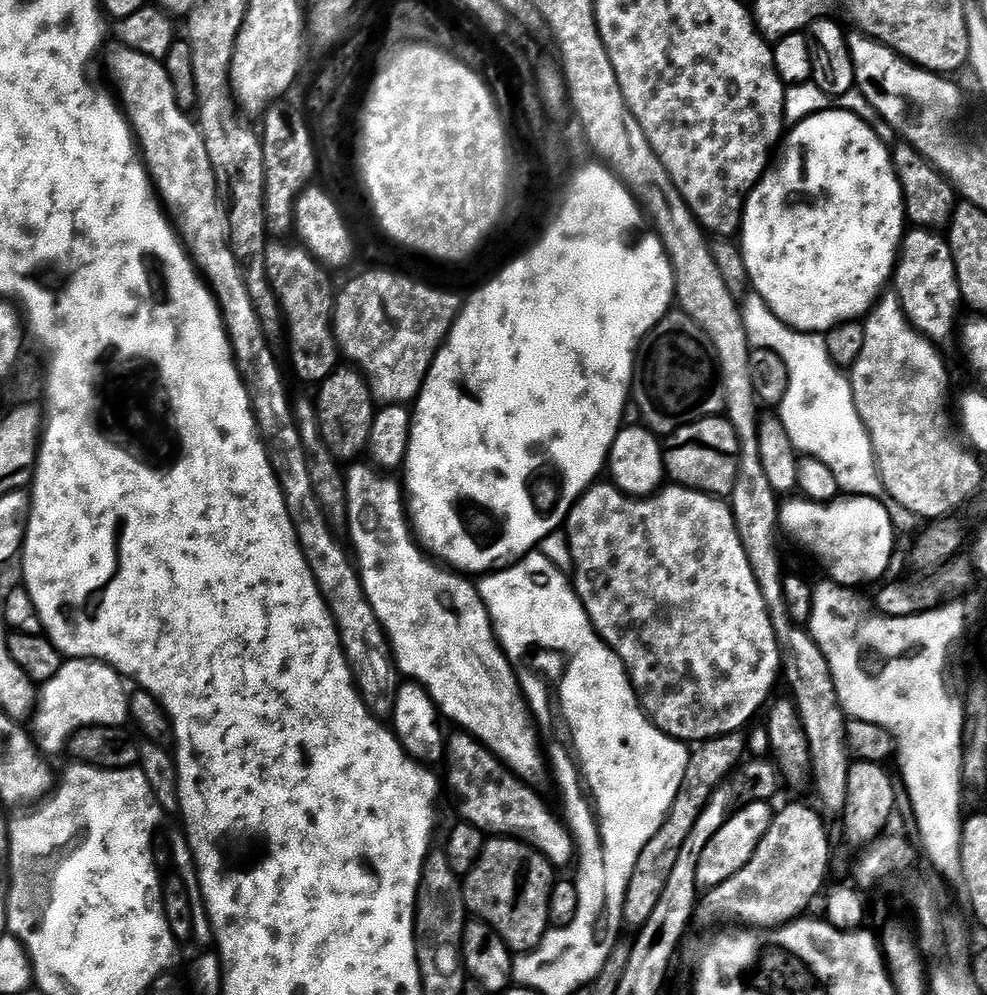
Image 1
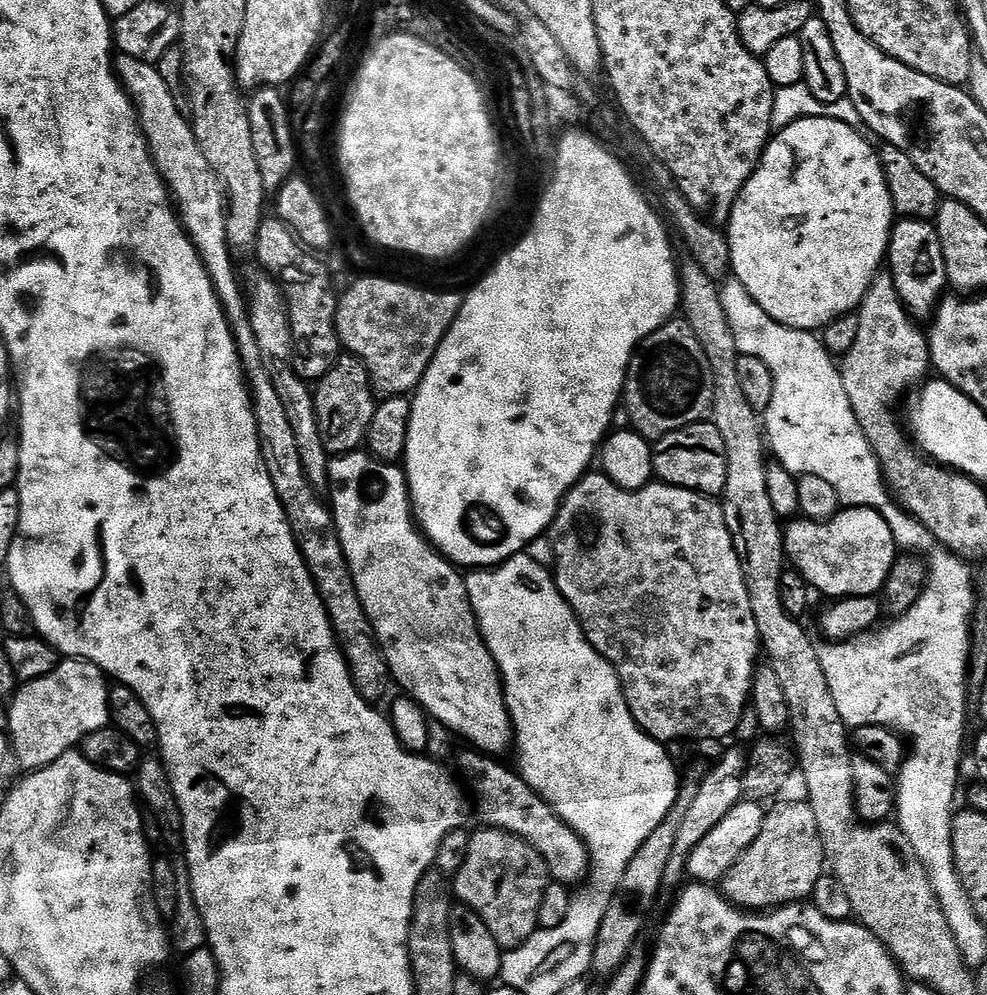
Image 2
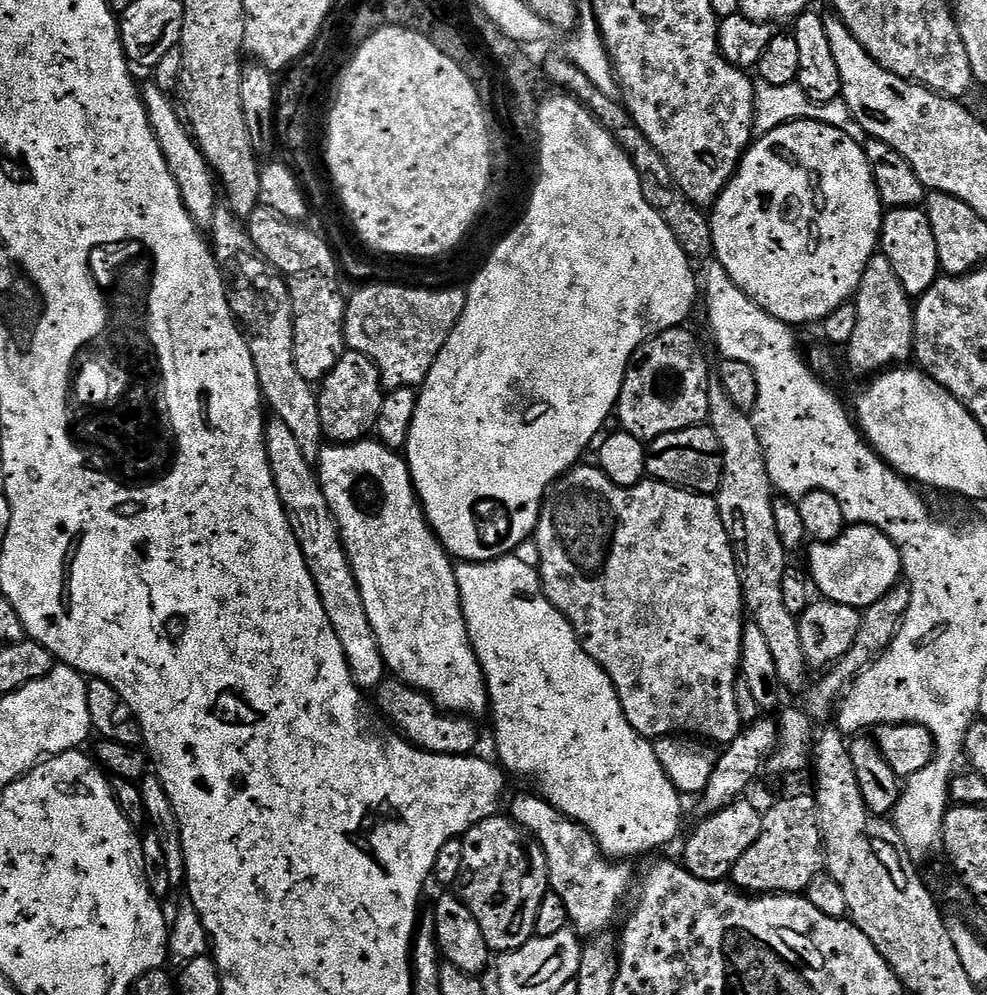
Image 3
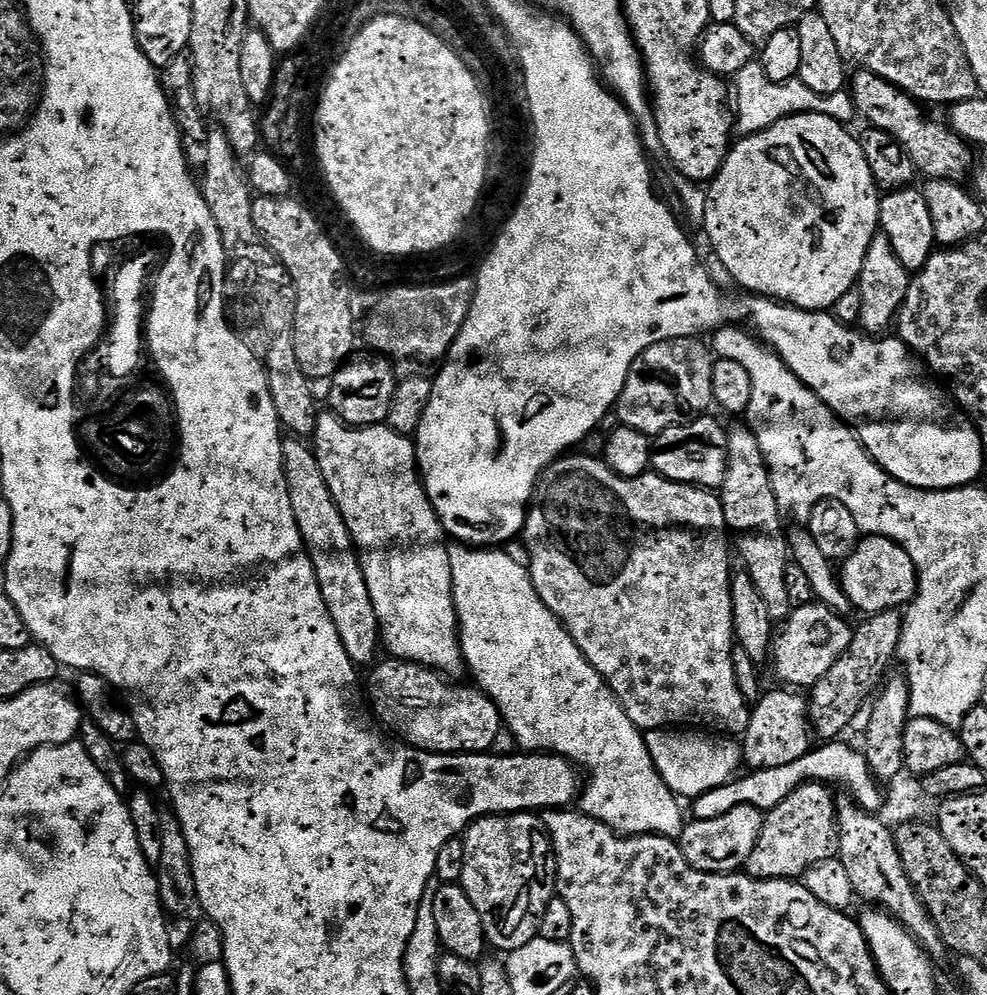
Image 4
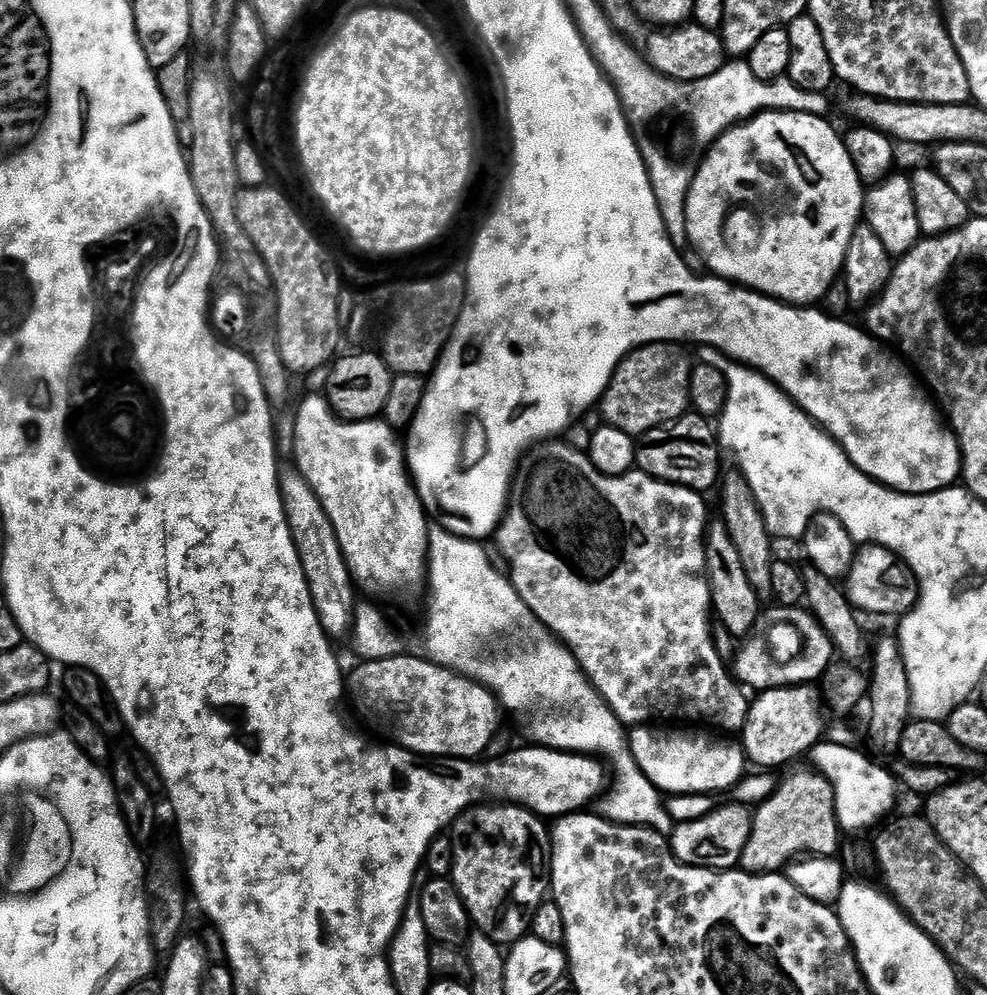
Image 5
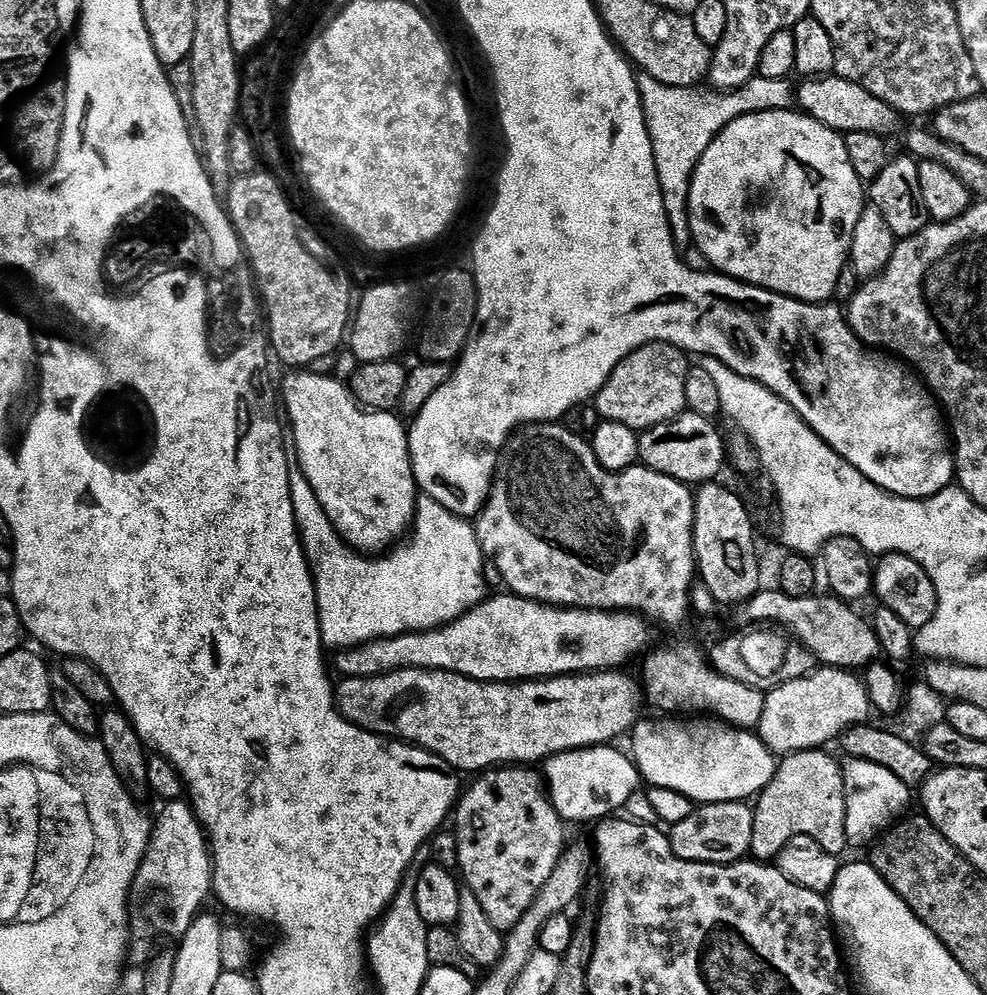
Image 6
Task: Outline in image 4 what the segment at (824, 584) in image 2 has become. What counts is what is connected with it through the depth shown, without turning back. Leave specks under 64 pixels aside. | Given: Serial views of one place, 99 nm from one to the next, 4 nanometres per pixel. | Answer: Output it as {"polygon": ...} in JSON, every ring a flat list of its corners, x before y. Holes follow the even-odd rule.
{"polygon":[[865,535,856,548,842,561,838,575,846,598,850,598,853,609,861,608,864,614,891,612,903,609,916,599,916,567,893,540,885,536]]}

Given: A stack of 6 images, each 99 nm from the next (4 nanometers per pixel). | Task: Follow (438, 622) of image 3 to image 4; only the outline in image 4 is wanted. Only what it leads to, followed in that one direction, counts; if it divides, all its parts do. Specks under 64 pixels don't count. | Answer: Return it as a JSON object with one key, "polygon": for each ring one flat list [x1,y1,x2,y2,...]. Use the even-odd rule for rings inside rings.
{"polygon":[[335,414,317,415,316,431,314,433,314,451,316,461,322,470,322,478,326,478,326,486,346,522,348,532,352,535,353,545,360,558,360,569,366,578,366,586,370,590,370,602,376,611,376,622,380,629,383,647,388,648,387,655,397,660,408,660,411,664,420,664,423,668,431,668,433,672,443,674,448,678,460,678,465,675,466,665,464,655,460,649,460,626,456,622,456,607,452,598,452,575,450,574,449,545,444,544,446,533,436,516,434,506,428,500,428,493,424,490,422,477,416,462,416,445,407,436,399,436,395,430,384,424,373,424,371,428,353,428,346,426,344,421]]}

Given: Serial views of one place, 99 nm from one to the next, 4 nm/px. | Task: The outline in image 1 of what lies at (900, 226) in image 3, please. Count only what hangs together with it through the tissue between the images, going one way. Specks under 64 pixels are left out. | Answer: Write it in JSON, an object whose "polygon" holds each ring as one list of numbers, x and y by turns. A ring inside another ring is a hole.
{"polygon":[[928,230,922,236,905,235,904,243,900,245,900,254,894,273,894,291,901,302,901,309,907,314,912,327,921,336,927,336,933,342,948,340,956,328,956,315,962,309,960,283,956,277,956,267,951,251,946,250,946,240,939,231]]}

